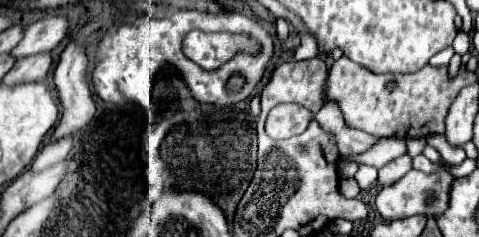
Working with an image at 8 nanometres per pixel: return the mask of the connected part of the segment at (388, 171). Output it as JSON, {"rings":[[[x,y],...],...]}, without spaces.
{"rings":[[[405,154],[405,156],[393,160],[391,164],[387,164],[383,168],[383,174],[379,176],[379,186],[391,186],[391,184],[395,184],[409,170],[411,170],[411,156]]]}

